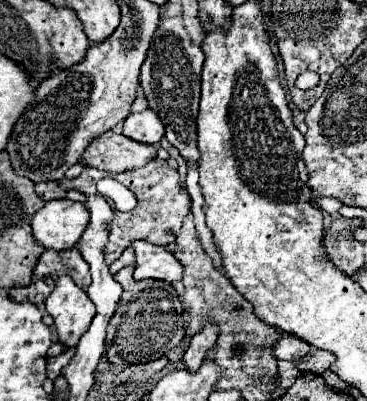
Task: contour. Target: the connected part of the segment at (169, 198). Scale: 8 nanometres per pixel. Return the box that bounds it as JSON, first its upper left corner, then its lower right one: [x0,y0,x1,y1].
[60,160,190,264]

